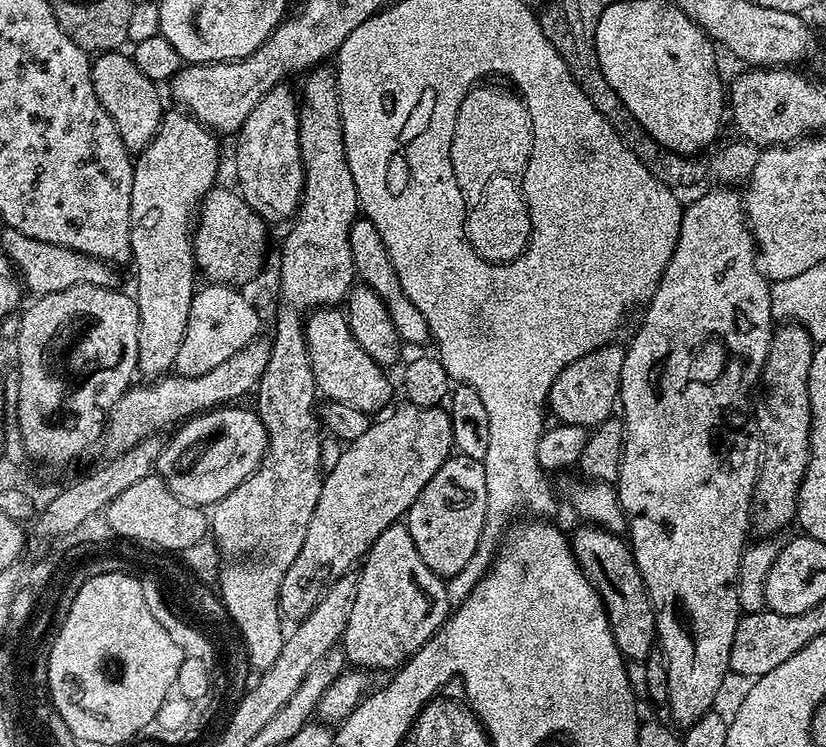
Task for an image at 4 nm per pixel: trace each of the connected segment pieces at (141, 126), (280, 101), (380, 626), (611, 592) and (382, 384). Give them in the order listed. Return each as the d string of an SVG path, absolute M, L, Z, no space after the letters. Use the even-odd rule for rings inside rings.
M123 51L106 52L92 60L92 81L94 94L98 94L98 102L110 114L122 142L129 152L139 154L156 136L160 129L160 92L157 81L146 78L138 66L134 66L131 55Z
M280 83L265 94L262 102L250 110L246 122L242 122L239 132L235 133L236 140L236 184L240 197L266 222L272 220L291 221L295 217L296 209L300 206L302 190L304 189L304 163L300 157L300 143L298 142L298 122L300 110L298 96L295 91L288 89L287 83Z
M407 523L391 524L370 546L356 576L354 606L342 637L344 659L360 670L399 669L450 615L447 583L418 554Z
M595 526L580 527L584 528L578 529L570 536L576 563L584 571L589 582L595 586L600 601L604 603L606 618L610 622L610 630L614 634L614 642L621 656L628 662L642 662L658 644L656 615L646 586L642 582L642 574L634 562L629 541Z
M339 307L317 308L307 317L304 337L308 347L310 366L314 370L316 391L325 401L342 402L353 410L375 414L379 408L389 407L392 384L388 381L385 369L354 338L348 325L347 315Z

